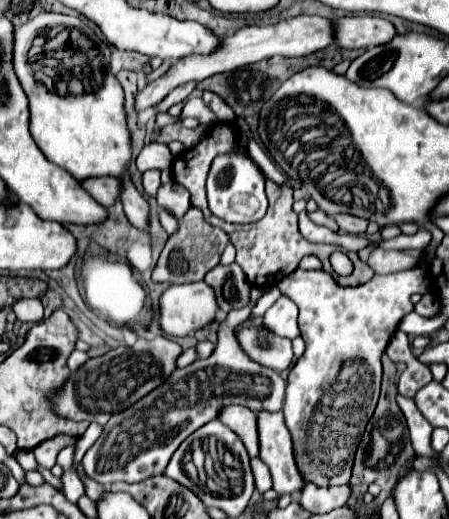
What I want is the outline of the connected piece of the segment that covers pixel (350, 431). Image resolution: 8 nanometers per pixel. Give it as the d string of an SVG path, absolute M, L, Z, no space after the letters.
M421 266L387 276L373 276L369 282L349 288L339 286L325 270L295 270L285 276L277 288L299 308L299 330L307 344L305 354L291 368L287 378L283 414L293 438L293 456L305 482L317 486L341 486L351 480L351 466L357 444L377 406L381 388L381 354L385 352L397 324L413 310L411 294L431 292L429 272Z

